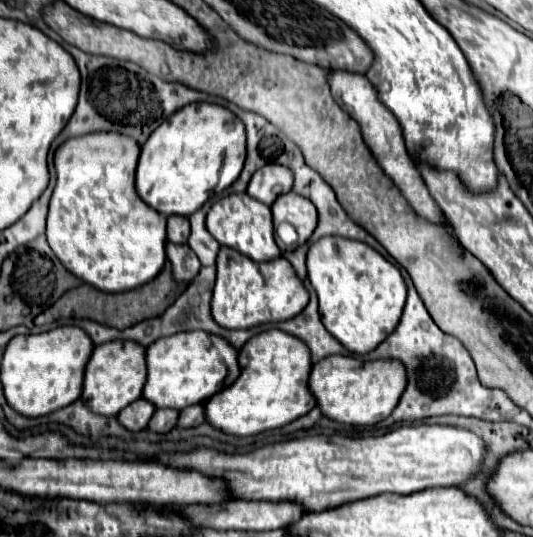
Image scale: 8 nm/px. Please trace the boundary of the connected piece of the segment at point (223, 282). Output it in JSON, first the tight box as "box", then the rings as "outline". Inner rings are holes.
{"box":[212,246,308,330],"outline":[[[222,246],[216,266],[218,276],[212,296],[212,316],[222,328],[242,330],[254,328],[256,324],[288,320],[300,314],[308,304],[308,290],[284,256],[276,258],[276,262],[248,262],[244,254]]]}

